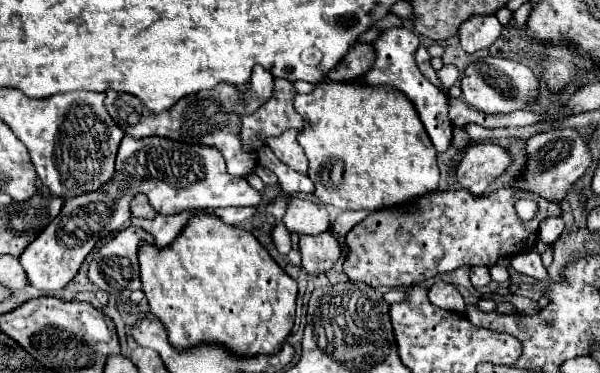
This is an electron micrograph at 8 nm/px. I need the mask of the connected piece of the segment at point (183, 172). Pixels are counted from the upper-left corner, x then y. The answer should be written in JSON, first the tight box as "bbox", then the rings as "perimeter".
{"bbox":[19,137,261,291],"perimeter":[[[123,137],[115,173],[97,191],[71,197],[65,201],[61,213],[31,241],[31,247],[19,257],[27,271],[29,283],[43,291],[63,289],[79,271],[85,257],[93,247],[113,231],[121,229],[129,219],[129,203],[137,193],[147,195],[153,209],[161,215],[183,213],[187,209],[215,209],[215,207],[245,207],[259,205],[261,195],[247,183],[227,173],[225,159],[213,147],[195,147],[187,143],[175,143],[163,137],[131,139]]]}

